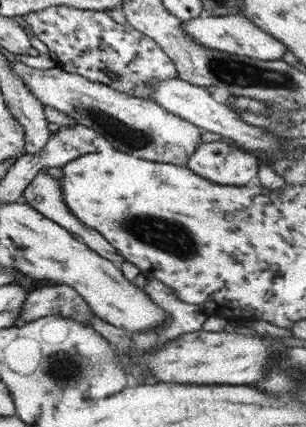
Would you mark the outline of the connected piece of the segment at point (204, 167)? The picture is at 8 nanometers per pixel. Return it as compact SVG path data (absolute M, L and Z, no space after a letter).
M217 139L200 143L194 149L194 154L188 156L185 164L185 168L190 168L194 174L210 182L234 186L242 186L250 178L256 177L258 168L255 154Z

